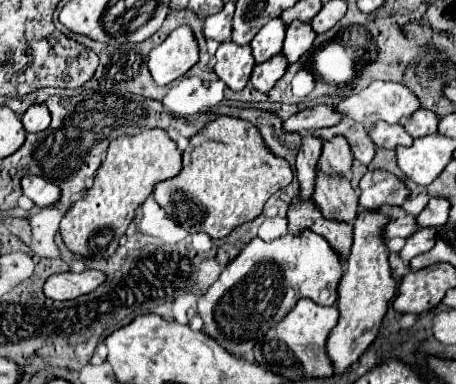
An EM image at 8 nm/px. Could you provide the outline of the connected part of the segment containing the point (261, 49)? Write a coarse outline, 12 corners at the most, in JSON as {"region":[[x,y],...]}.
{"region":[[268,21],[250,43],[256,63],[280,53],[286,25]]}

